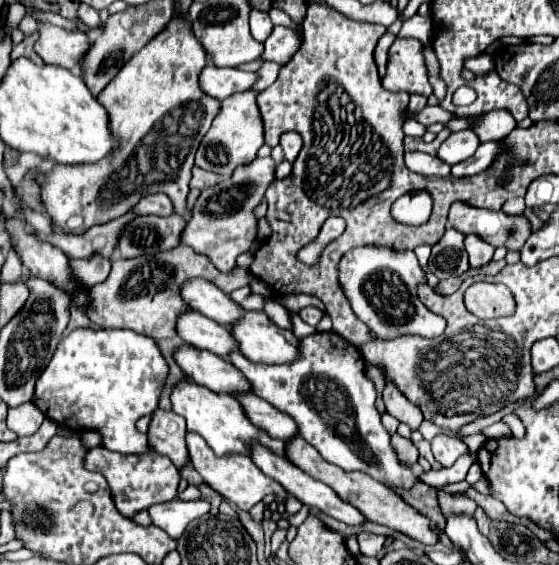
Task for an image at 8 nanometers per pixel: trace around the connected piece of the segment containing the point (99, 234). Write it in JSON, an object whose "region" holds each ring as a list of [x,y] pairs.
{"region":[[[126,213],[124,217],[118,217],[110,223],[88,229],[84,235],[64,235],[61,231],[56,231],[45,240],[60,247],[72,259],[88,259],[88,255],[92,257],[94,253],[100,253],[102,257],[106,257],[106,255],[112,257],[112,251],[116,249],[116,243],[120,239],[120,231],[124,231],[124,227],[134,217],[138,217],[138,215]]]}

